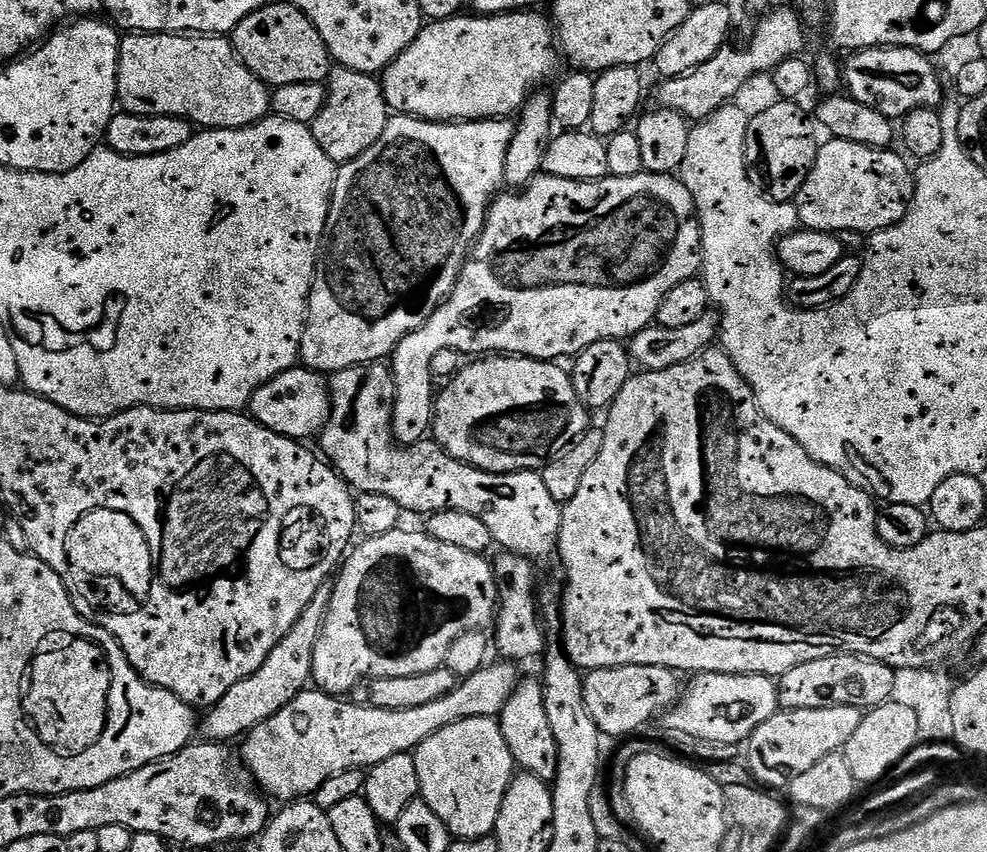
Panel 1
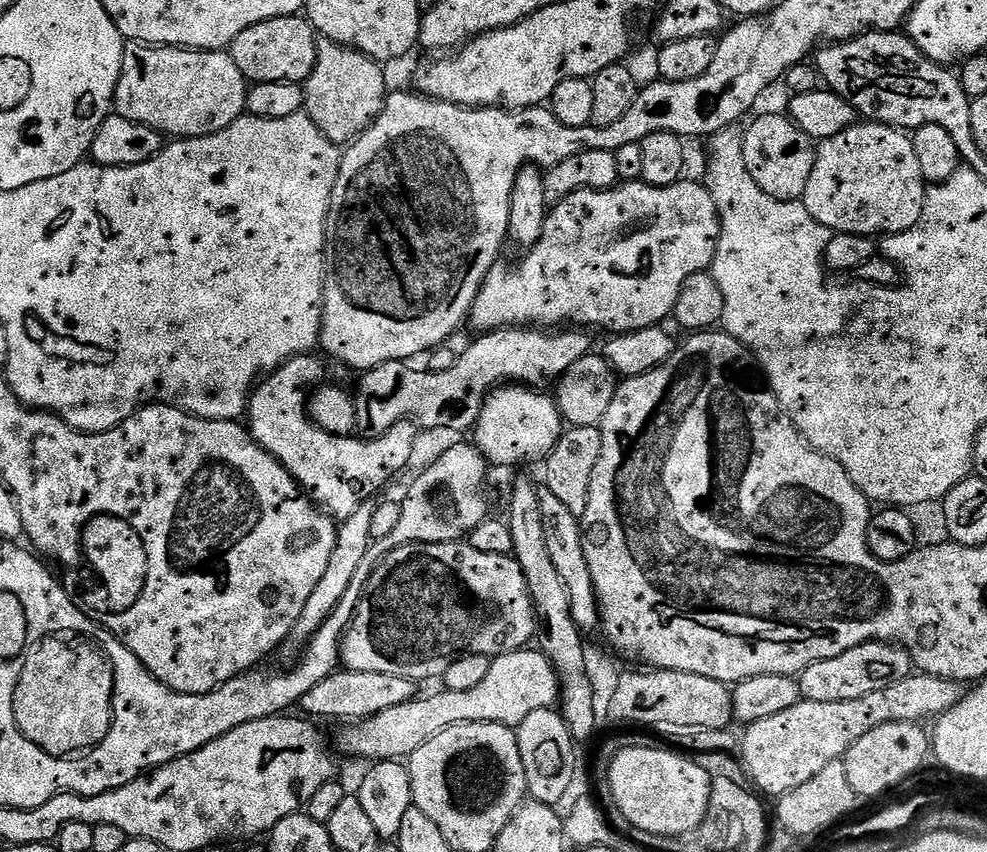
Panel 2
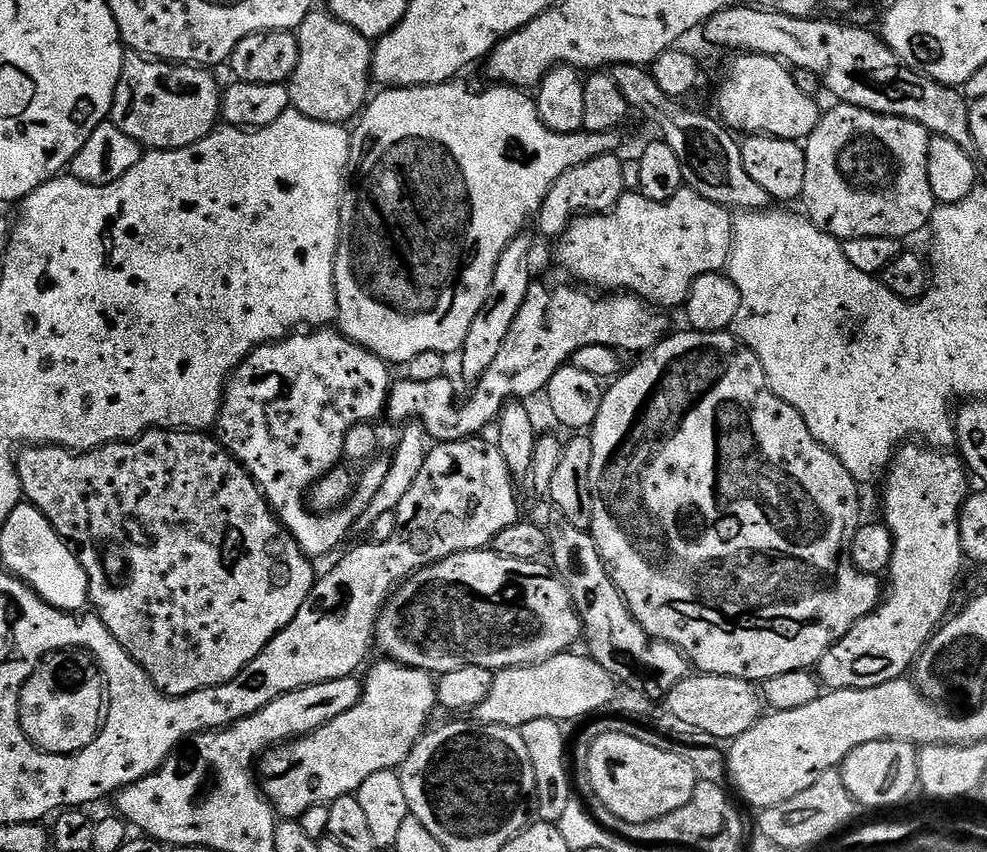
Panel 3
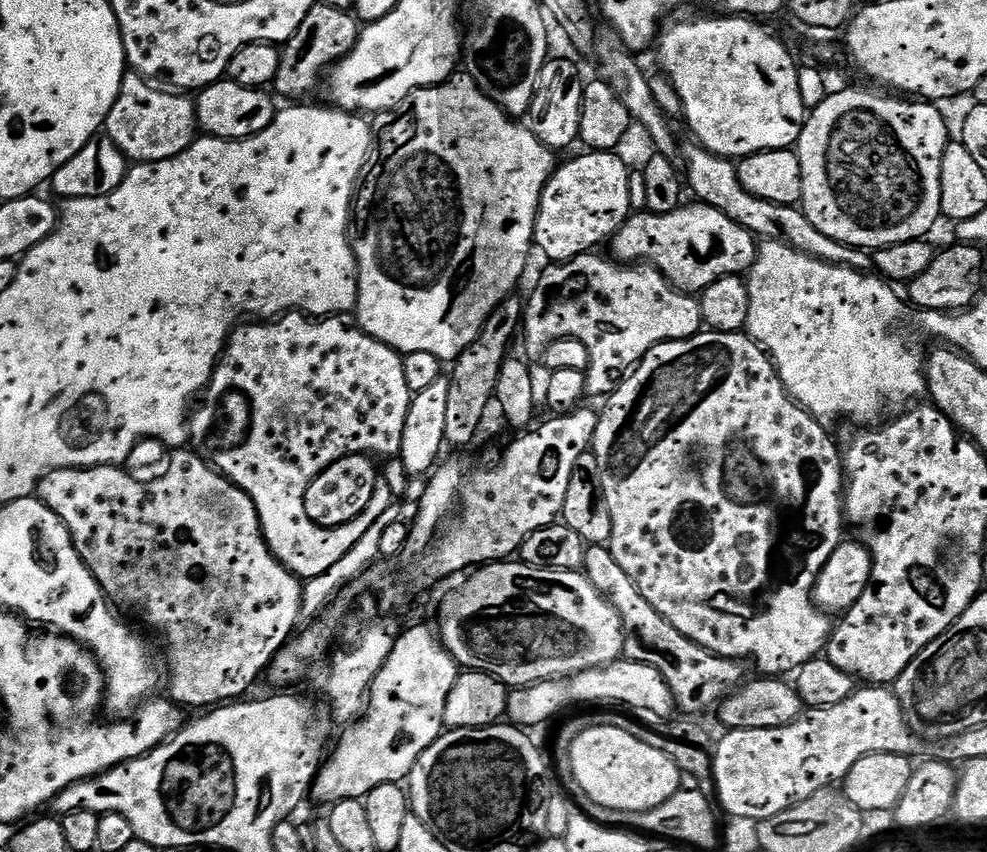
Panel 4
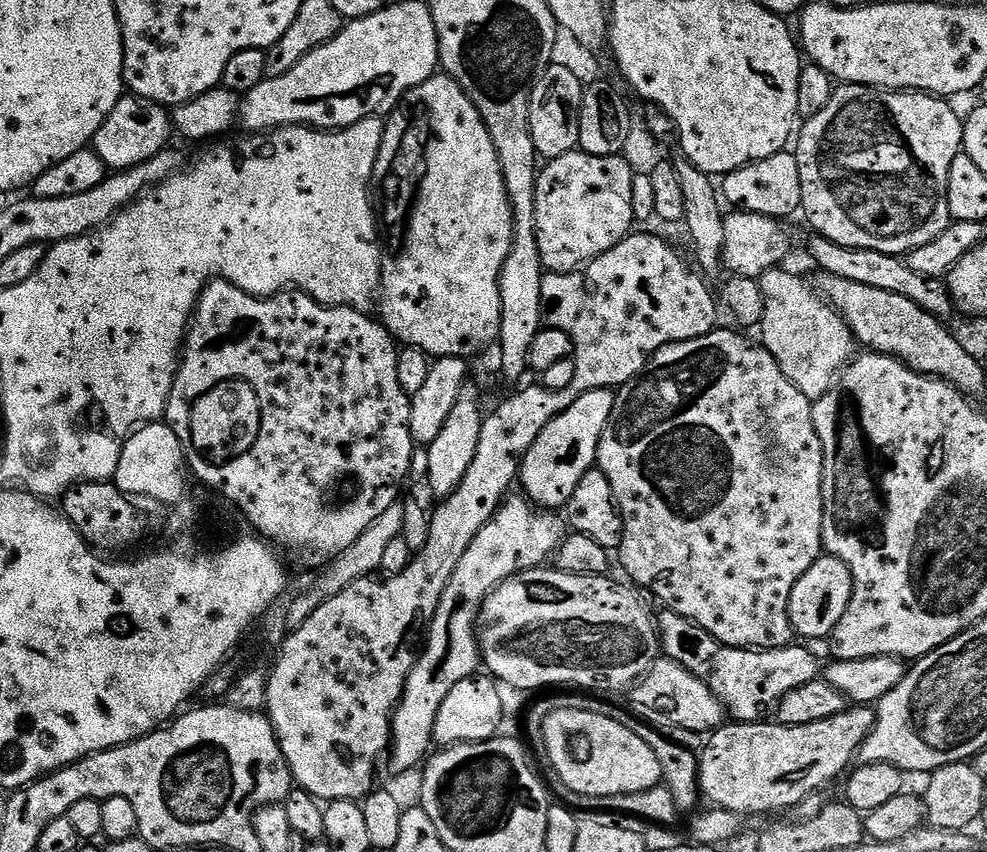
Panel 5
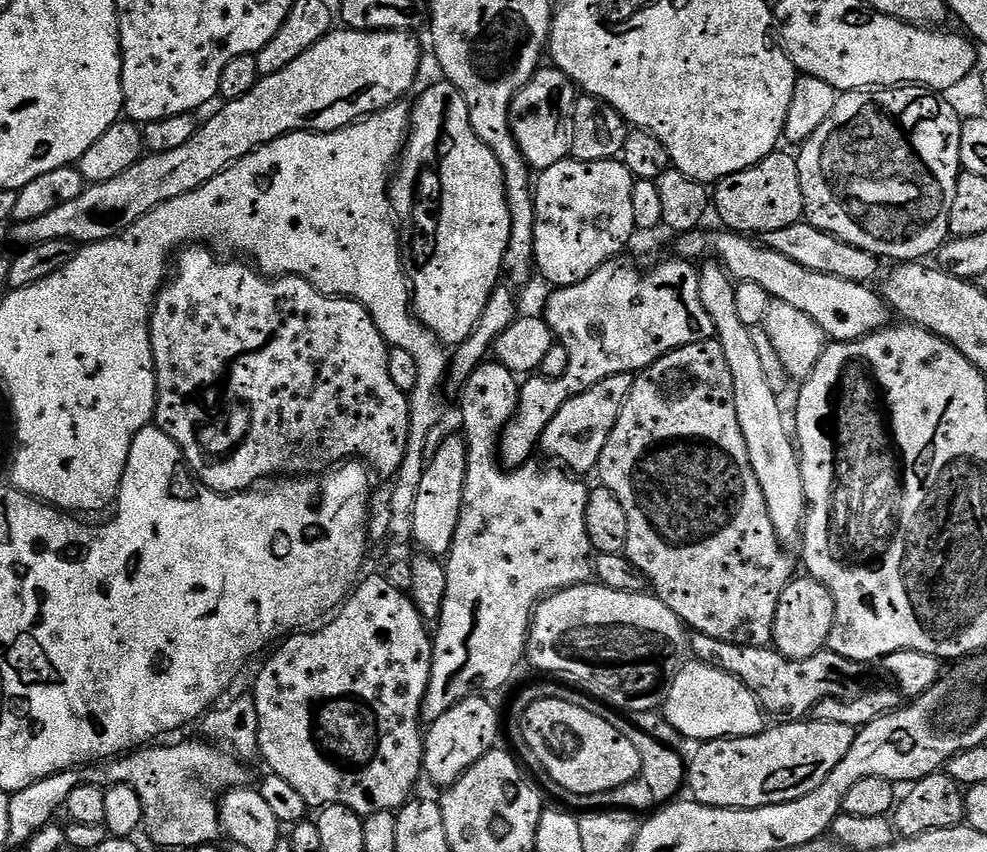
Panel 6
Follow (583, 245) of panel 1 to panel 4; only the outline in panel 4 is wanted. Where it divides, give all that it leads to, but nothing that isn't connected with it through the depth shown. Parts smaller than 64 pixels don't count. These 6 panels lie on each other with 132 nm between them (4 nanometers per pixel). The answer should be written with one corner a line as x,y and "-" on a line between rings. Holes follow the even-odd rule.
691,203
675,208
670,214
645,210
629,216
611,238
611,255
620,262
643,262
657,268
672,287
689,294
703,292
723,276
747,273
756,261
757,237
738,226
738,222
726,218
722,210
714,210
708,204
-
295,311
285,312
284,315
275,317
271,322
241,323
232,329
232,335
228,338
228,345
224,347
224,352
220,355
220,361
216,363
212,381
207,386
209,393
224,392
224,397
221,400
216,396
210,397
209,400
201,399
188,417
188,434
191,447
251,498
260,519
260,526
264,531
266,546
282,562
282,566
286,566
286,570
290,570
304,582
326,573
330,566
337,565
357,545
362,534
365,534
366,530
369,530
370,526
374,525
374,522
381,517
382,512
388,510
394,504
394,497
388,483
378,482
374,494
370,498
370,506
366,506
366,510
362,510
362,514
358,514
358,518
354,518
351,522
346,522
337,528
319,528
306,514
305,490
309,488
310,482
320,472
324,472
339,458
353,456
355,453
371,455
376,458
381,458
380,456
384,456
383,458
397,457
401,450
402,431
406,422
406,414
409,413
409,402
412,397
409,387
406,386
406,376
402,369
404,356
395,352
390,346
367,336
355,323
349,322
347,324
344,320
347,319
343,315
309,318
305,313

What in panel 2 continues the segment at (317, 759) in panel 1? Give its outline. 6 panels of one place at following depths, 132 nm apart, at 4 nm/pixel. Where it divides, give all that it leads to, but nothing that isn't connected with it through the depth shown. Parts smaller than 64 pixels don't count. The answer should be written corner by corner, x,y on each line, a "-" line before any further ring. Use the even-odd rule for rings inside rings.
535,647
495,657
484,681
471,690
439,690
433,696
421,695
402,706
382,710
368,720
349,723
336,736
335,747
348,756
361,756
367,762
400,760
411,757
430,738
459,724
504,724
515,730
534,710
556,708
560,698
560,680
554,666

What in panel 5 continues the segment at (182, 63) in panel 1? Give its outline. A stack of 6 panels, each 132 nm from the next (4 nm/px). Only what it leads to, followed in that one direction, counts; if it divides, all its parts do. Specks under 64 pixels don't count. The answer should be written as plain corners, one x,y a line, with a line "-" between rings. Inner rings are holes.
125,94
114,106
114,110
110,110
106,122
102,122
90,147
98,154
98,158
102,158
108,169
123,170
146,162
146,158
154,158
154,154
169,147
171,140
168,139
171,136
174,136
174,125
165,105
151,104
138,96

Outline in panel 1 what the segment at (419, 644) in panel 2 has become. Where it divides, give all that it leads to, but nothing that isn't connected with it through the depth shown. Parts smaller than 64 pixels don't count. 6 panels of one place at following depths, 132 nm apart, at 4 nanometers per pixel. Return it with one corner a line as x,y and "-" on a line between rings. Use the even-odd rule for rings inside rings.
401,526
386,534
361,539
361,544
358,545
359,543
357,543
347,553
346,559
335,577
335,580
337,579
336,584
331,585
330,610
326,614
322,634
318,636
318,646
315,647
314,666
312,667
312,678
315,687
321,692
327,692
329,696
343,697
345,694
361,687
369,678
410,678
410,674
426,674
430,670
443,668
446,654
450,654
450,646
454,646
454,642
459,636
464,632
487,629
496,619
498,593
496,591
496,573
493,565
489,561
487,564
481,553
462,550
462,546
450,546
450,542
438,542
438,538
428,535
427,531
424,530
407,532
406,528

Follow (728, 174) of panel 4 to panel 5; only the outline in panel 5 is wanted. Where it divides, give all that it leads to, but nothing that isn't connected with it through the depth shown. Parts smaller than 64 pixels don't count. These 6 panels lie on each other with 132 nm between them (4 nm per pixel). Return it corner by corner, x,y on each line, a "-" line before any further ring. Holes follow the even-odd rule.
809,235
808,252
816,259
821,273
834,278
846,278
846,282
862,282
862,286
870,286
874,290
890,290
890,294
902,294
902,298
910,298
910,302
918,302
922,310
931,316
948,318
953,315
952,299
944,280
931,280
922,274
914,274
910,266
899,256
891,256
878,250
865,248
847,248
838,246
838,242
830,242
830,238

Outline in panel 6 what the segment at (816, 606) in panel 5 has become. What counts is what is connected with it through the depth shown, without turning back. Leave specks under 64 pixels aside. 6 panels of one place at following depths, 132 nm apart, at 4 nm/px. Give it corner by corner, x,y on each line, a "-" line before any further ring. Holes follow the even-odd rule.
811,578
803,579
793,579
792,583
786,586
778,602
772,631
772,644
776,651
791,660
810,658
825,651
828,635
834,626
834,598
830,590
822,582

